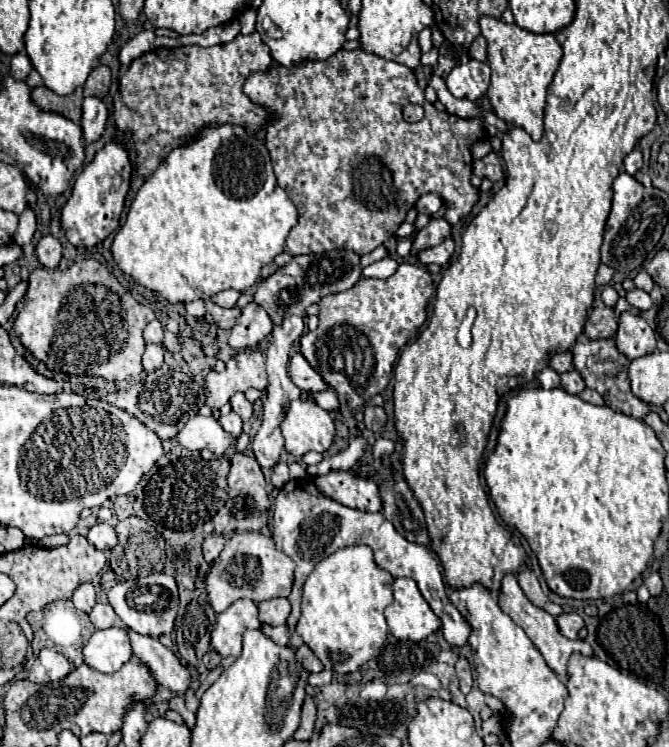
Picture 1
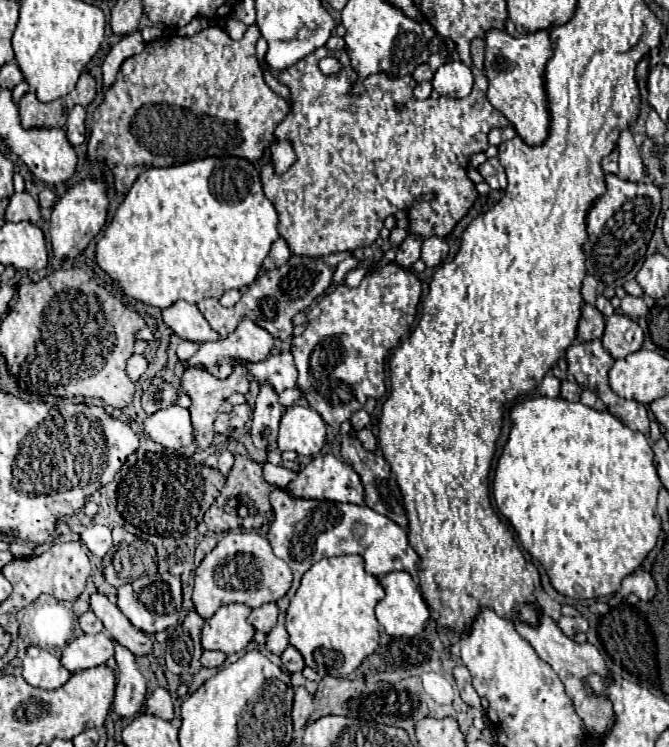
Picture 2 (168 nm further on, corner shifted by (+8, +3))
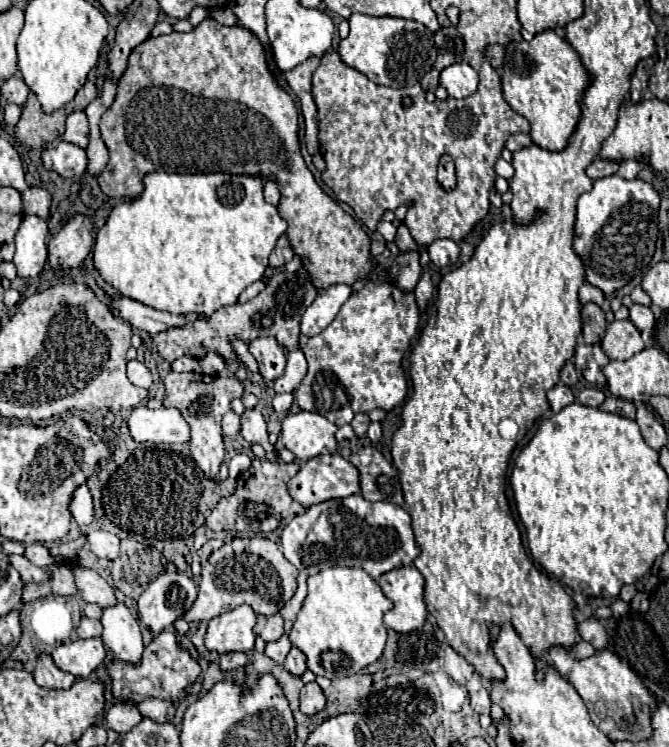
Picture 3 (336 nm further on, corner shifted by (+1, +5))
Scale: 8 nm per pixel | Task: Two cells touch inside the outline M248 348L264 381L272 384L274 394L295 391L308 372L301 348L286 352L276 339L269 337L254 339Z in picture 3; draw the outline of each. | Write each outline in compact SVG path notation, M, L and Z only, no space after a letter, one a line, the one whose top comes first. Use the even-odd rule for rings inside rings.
M264 337L251 341L248 346L250 353L256 359L257 367L264 381L272 384L285 371L287 356L285 348L276 339Z
M301 348L286 352L287 364L282 377L272 382L273 393L291 393L298 388L308 372L306 356Z

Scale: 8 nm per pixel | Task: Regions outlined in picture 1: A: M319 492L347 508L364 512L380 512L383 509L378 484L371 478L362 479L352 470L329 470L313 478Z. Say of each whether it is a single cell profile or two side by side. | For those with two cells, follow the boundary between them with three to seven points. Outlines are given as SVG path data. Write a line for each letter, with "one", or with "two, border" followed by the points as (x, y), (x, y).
A: one

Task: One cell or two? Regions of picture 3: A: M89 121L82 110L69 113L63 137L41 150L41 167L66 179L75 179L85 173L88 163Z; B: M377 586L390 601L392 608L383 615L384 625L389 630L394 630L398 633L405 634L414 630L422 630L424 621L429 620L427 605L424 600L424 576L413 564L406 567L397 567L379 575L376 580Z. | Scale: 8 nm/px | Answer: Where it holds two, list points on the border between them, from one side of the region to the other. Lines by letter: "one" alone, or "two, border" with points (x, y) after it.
A: two, border (60, 138), (81, 146), (85, 150)
B: one

